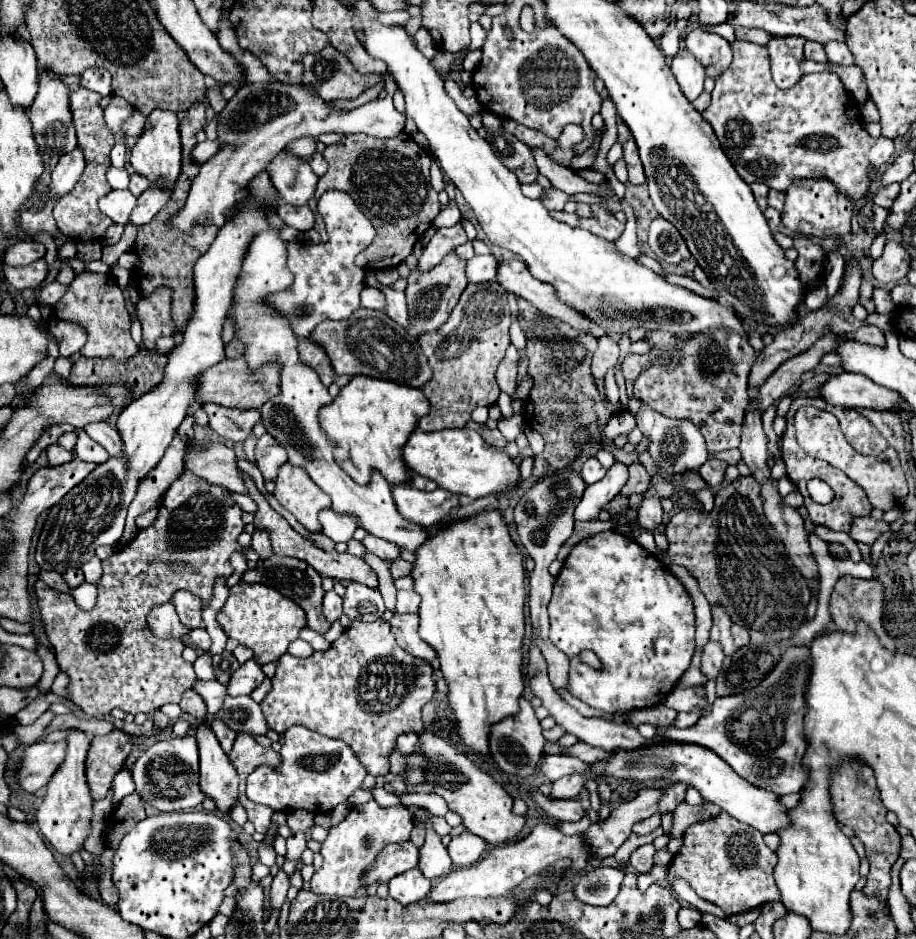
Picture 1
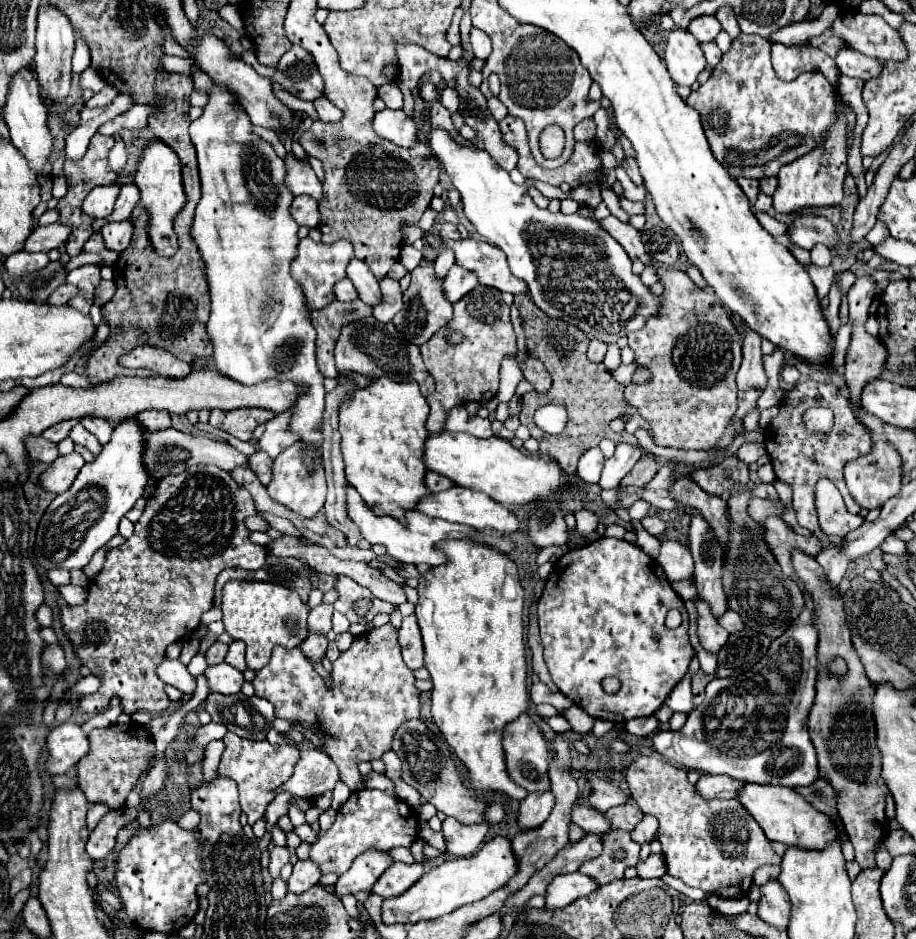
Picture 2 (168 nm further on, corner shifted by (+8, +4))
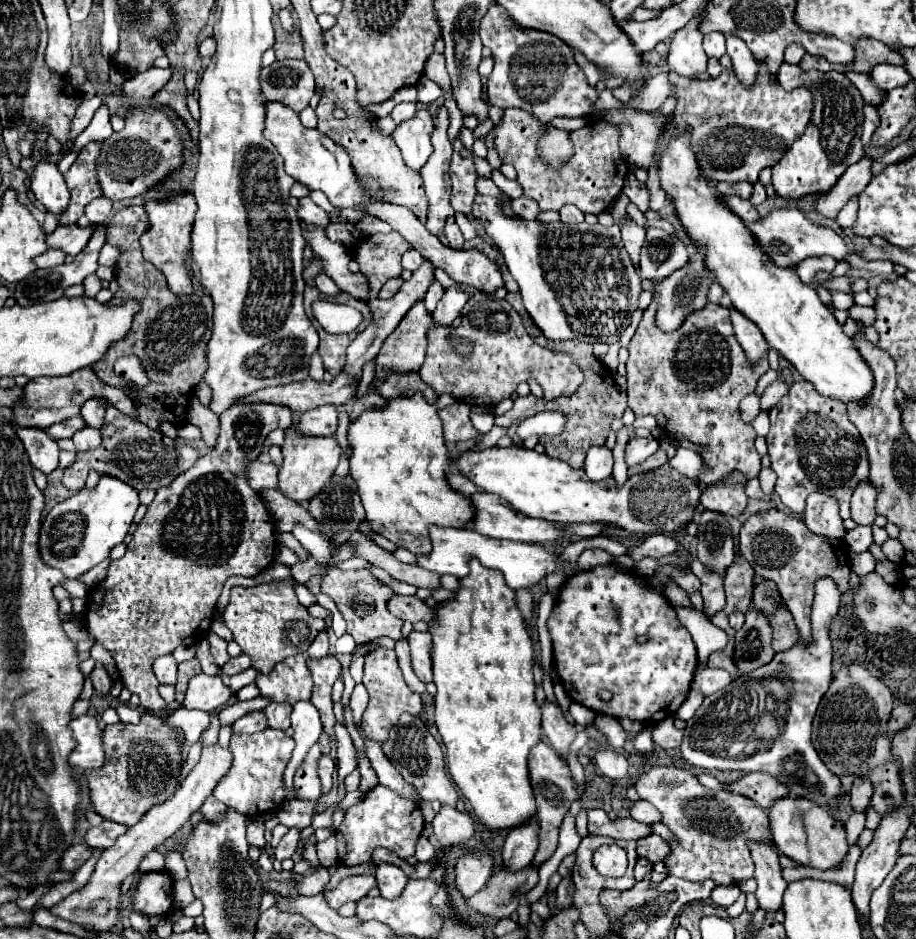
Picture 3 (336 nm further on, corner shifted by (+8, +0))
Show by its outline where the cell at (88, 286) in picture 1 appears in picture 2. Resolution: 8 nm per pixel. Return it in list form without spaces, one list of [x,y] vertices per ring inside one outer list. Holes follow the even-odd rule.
[[[60,285],[60,287],[48,297],[48,303],[60,307],[60,305],[66,305],[66,303],[68,303],[72,297],[76,297],[78,293],[80,293],[80,289],[74,287],[74,285]]]

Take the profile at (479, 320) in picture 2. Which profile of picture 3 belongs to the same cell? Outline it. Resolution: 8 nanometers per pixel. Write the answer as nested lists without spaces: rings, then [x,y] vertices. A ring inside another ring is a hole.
[[[492,293],[472,295],[462,309],[462,325],[452,327],[450,333],[430,333],[428,331],[426,361],[420,367],[418,375],[438,395],[450,393],[458,401],[464,401],[472,407],[476,407],[476,405],[494,407],[502,399],[508,399],[516,391],[518,383],[528,381],[528,379],[536,379],[540,383],[540,387],[544,389],[544,399],[548,399],[548,401],[558,399],[558,397],[568,397],[582,385],[582,379],[584,379],[576,359],[572,359],[566,353],[554,353],[550,349],[536,345],[532,341],[532,337],[526,333],[516,309],[506,299],[498,299]]]

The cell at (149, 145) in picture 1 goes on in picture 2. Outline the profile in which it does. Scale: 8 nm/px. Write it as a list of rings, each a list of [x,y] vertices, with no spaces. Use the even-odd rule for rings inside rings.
[[[160,139],[148,141],[142,155],[140,155],[138,169],[134,173],[134,183],[140,189],[142,205],[150,213],[150,241],[152,241],[154,249],[160,255],[166,255],[166,257],[174,255],[178,251],[178,239],[176,239],[174,229],[172,229],[172,219],[182,209],[186,195],[184,195],[184,189],[182,189],[180,161],[178,161],[178,155],[172,151],[172,147],[168,147]]]

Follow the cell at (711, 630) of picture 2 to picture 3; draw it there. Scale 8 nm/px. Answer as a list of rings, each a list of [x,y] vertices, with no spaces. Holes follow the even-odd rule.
[[[696,559],[690,563],[690,569],[692,569],[692,573],[694,573],[694,575],[700,579],[700,583],[702,583],[700,593],[702,593],[702,599],[704,599],[704,613],[706,613],[708,617],[716,615],[716,613],[724,607],[724,603],[726,603],[724,579],[722,579],[718,573],[708,571],[708,567],[706,567],[704,563],[696,561]]]

